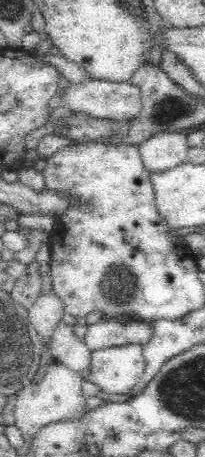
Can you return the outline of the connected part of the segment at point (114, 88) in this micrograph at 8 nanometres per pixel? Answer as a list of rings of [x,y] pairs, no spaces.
[[[89,79],[63,91],[64,106],[96,119],[134,119],[142,110],[141,89],[129,82]]]

